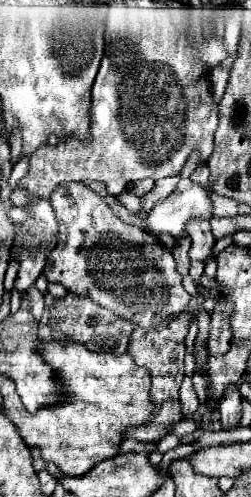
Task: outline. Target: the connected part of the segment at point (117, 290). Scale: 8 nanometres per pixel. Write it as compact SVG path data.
M81 182L61 184L49 200L59 224L57 246L43 268L49 282L59 282L77 296L89 296L145 330L155 330L187 311L191 296L183 288L175 258L153 234L121 222L105 200Z

